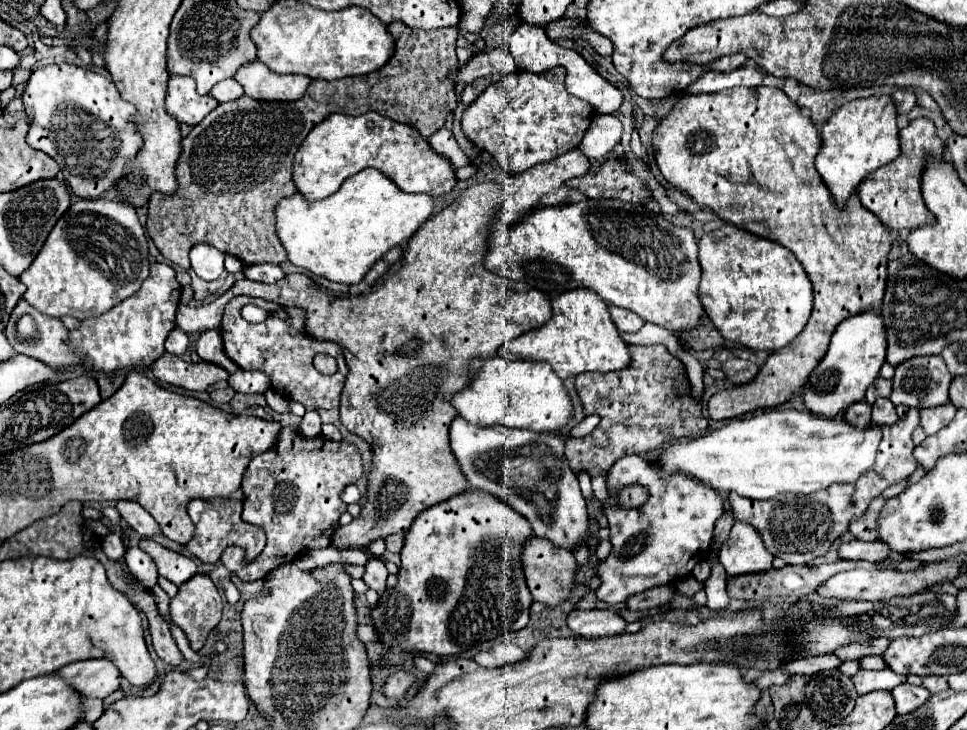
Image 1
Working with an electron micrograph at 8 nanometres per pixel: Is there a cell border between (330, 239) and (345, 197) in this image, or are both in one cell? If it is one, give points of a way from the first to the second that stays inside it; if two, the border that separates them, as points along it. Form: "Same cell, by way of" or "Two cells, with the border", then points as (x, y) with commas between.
Same cell, by way of (338, 206)

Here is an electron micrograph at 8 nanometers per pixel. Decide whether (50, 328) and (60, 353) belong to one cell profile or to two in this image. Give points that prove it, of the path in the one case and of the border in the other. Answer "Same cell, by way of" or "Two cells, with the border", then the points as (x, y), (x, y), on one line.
Same cell, by way of (51, 340)

